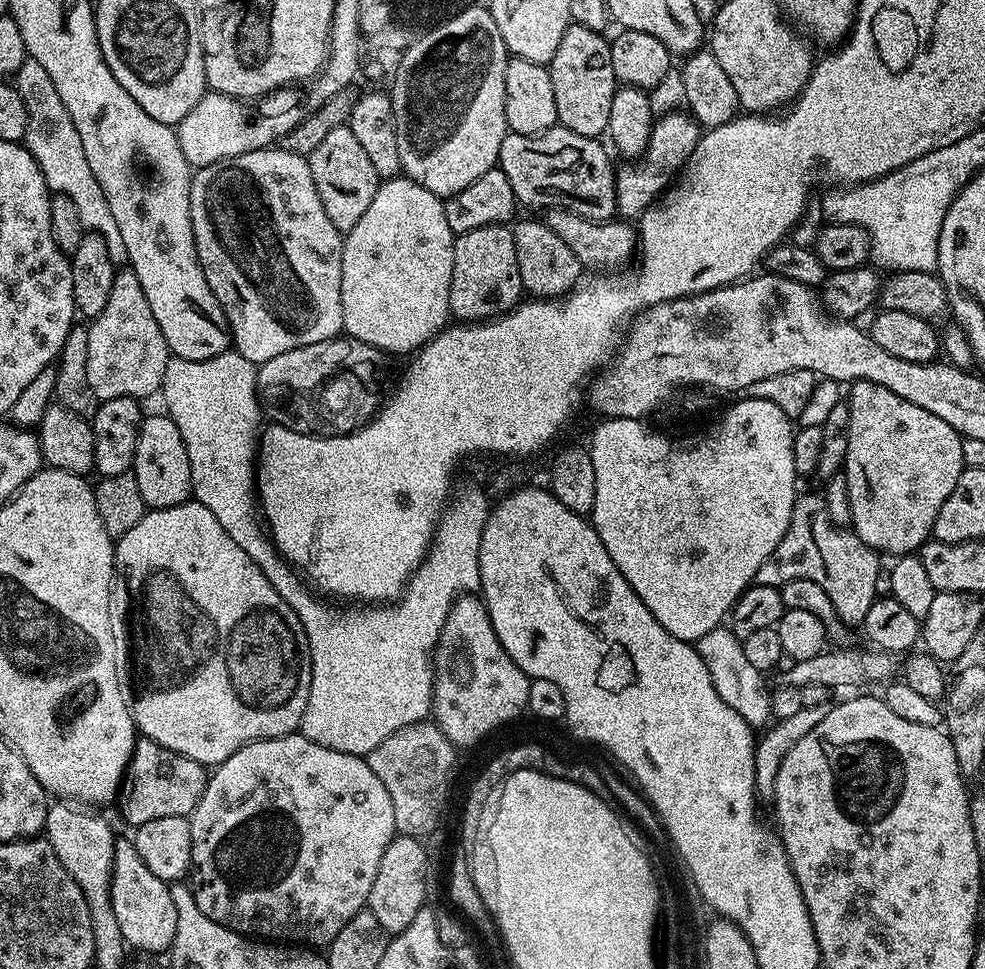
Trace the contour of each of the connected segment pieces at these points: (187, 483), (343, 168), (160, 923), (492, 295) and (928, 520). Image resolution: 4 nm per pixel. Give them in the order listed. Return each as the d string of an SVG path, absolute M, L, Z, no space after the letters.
M167 414L145 415L141 419L138 446L134 450L131 474L138 482L142 502L149 509L178 506L193 499L190 458L186 454L182 434L178 434L178 426L174 426L174 422Z
M345 126L338 130L330 130L330 134L326 134L326 139L308 157L308 165L310 174L314 174L318 198L322 198L322 210L326 210L330 222L334 222L341 234L347 234L354 226L358 226L358 218L362 218L362 214L366 214L366 209L370 207L370 202L374 202L374 194L378 187L378 177L366 150L362 150L358 138L354 138L352 131Z
M117 839L114 846L110 902L114 918L118 918L118 930L122 930L122 938L129 949L164 953L171 949L178 930L178 910L174 906L174 898L170 898L169 881L158 878L158 874L142 862L142 854L138 854L131 839Z
M508 224L478 226L478 230L461 232L454 246L454 270L450 278L449 313L460 322L487 322L521 303L522 278L518 274L518 254L514 250L514 234Z
M857 380L851 388L852 393L848 392L846 396L849 440L842 467L850 494L850 527L858 538L862 538L862 542L881 554L889 552L892 558L899 558L915 553L932 536L934 518L938 518L942 502L950 498L950 490L958 486L958 478L965 470L965 437L956 432L950 422L942 422L938 414L930 414L930 410L922 410L922 406L914 406L914 402L898 398L898 394L894 394L894 390L886 390L886 386Z

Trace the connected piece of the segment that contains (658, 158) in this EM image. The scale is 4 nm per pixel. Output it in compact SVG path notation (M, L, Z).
M673 110L661 115L653 123L650 142L646 146L643 156L635 162L624 162L621 168L619 165L615 169L617 213L624 218L643 216L644 211L660 199L665 189L673 183L677 173L688 163L690 154L694 154L701 135L700 124L687 111Z

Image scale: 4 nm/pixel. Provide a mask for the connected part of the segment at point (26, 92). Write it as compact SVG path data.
M30 58L22 62L16 71L14 86L18 94L22 94L22 102L26 102L26 134L22 141L29 154L36 159L53 193L66 194L74 202L78 210L78 218L82 218L82 226L89 232L97 232L106 242L106 250L110 250L110 258L118 266L128 259L126 242L122 242L122 233L114 223L114 214L110 214L110 205L106 202L106 194L102 194L102 186L98 186L98 178L90 171L90 162L86 162L86 150L82 150L82 138L78 138L78 130L74 130L74 122L62 106L62 98L58 98L58 90L54 90L54 82L50 82L50 74L38 62Z

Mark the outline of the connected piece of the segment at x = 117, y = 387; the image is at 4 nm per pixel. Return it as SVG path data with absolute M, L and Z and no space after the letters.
M130 270L117 271L114 286L110 286L110 298L106 308L87 325L88 345L86 346L86 378L90 381L90 390L101 400L110 398L134 398L143 401L144 396L152 396L164 387L164 375L170 359L166 346L166 338L162 338L162 330L158 330L158 321L150 311L150 302L146 302L146 294L142 294L142 286L138 283L138 274Z

